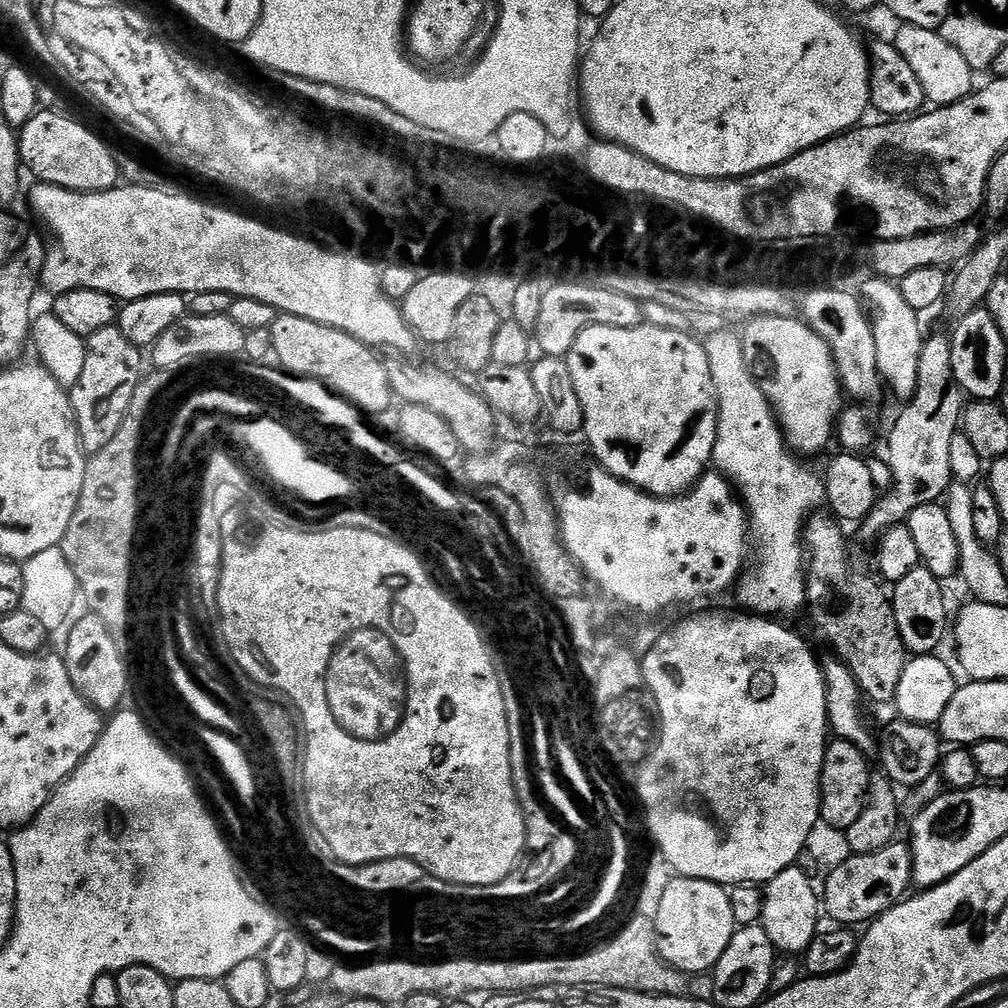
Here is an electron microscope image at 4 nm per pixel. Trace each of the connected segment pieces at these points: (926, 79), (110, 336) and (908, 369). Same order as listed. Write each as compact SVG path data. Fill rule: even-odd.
M913 24L901 25L898 30L894 37L896 48L918 76L929 103L937 107L947 107L949 104L960 103L975 91L975 69L966 62L966 58L963 58L957 47L950 45L944 34Z
M116 324L98 330L98 334L87 336L83 371L70 390L78 434L85 453L102 450L102 446L106 446L106 442L118 434L118 426L122 426L126 410L130 410L130 398L134 398L134 390L142 379L140 356L141 349L130 342L130 338L126 338L126 334L122 334Z
M894 286L888 292L872 292L866 297L872 304L876 318L871 321L875 345L877 346L877 368L886 381L886 388L901 402L914 398L918 390L918 364L926 339L926 332L920 329L921 317L902 298L902 290Z

